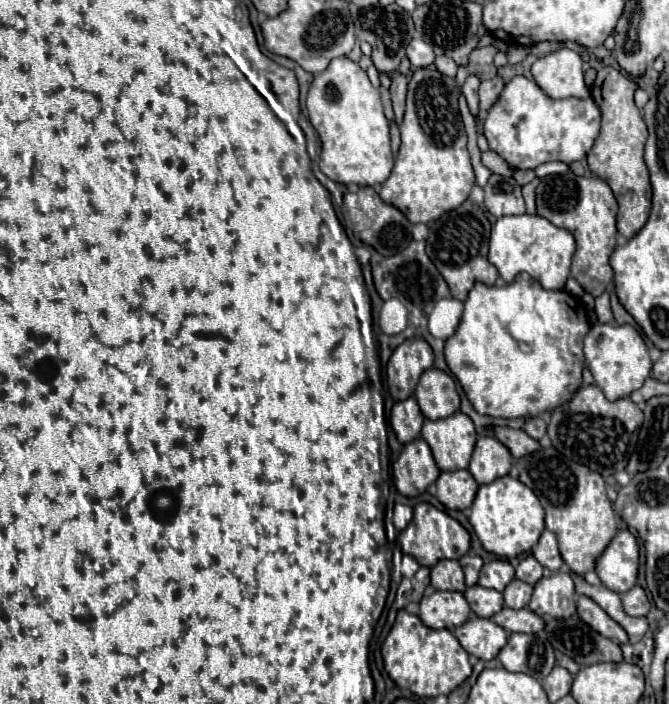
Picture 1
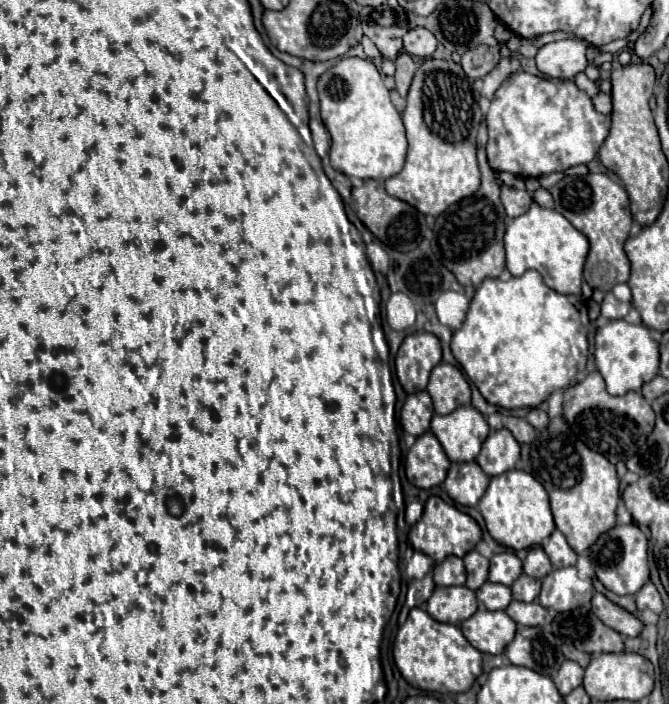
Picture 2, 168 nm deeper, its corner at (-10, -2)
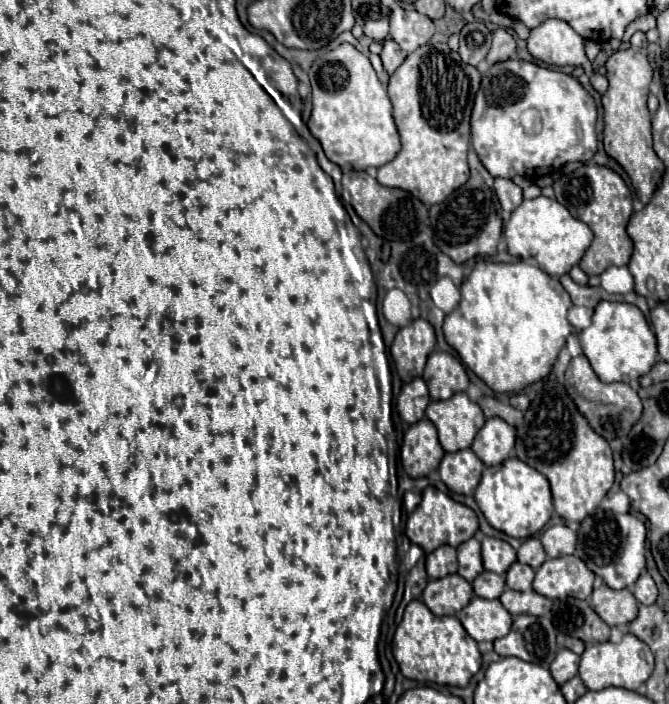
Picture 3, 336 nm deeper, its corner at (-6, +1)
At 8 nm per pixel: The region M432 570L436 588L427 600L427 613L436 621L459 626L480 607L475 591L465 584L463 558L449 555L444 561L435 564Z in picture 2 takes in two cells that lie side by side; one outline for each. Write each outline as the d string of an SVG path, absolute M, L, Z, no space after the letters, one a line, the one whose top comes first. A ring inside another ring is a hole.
M449 555L444 561L432 568L433 580L436 586L450 587L464 585L466 582L466 568L463 558Z
M466 584L436 586L427 604L427 613L436 621L458 626L462 621L472 617L480 607L475 591Z

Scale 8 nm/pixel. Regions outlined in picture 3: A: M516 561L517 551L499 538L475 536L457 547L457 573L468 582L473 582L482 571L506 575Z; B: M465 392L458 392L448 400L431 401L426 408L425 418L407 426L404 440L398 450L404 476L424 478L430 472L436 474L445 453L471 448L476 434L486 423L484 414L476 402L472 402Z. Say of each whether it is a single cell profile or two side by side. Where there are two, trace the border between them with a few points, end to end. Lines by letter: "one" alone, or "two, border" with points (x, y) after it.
A: two, border (480, 538), (480, 555), (485, 570)
B: two, border (425, 418), (435, 427), (439, 444), (445, 452)

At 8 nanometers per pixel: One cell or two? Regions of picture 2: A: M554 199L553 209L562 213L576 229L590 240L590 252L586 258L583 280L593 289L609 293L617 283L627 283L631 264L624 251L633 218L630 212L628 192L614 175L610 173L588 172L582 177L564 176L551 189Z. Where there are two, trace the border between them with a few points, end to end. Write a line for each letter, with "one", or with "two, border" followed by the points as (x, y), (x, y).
A: one

